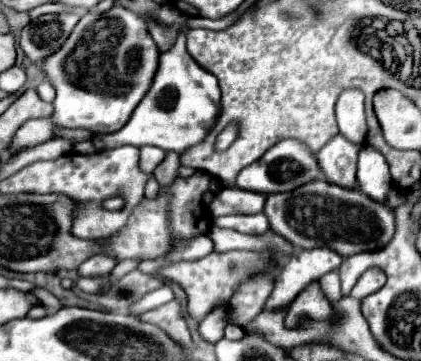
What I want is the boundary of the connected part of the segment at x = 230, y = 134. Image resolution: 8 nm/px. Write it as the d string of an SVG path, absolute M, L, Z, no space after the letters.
M229 123L219 135L217 135L217 141L215 141L215 149L229 149L229 145L237 139L237 133L239 133L239 125L235 123Z

